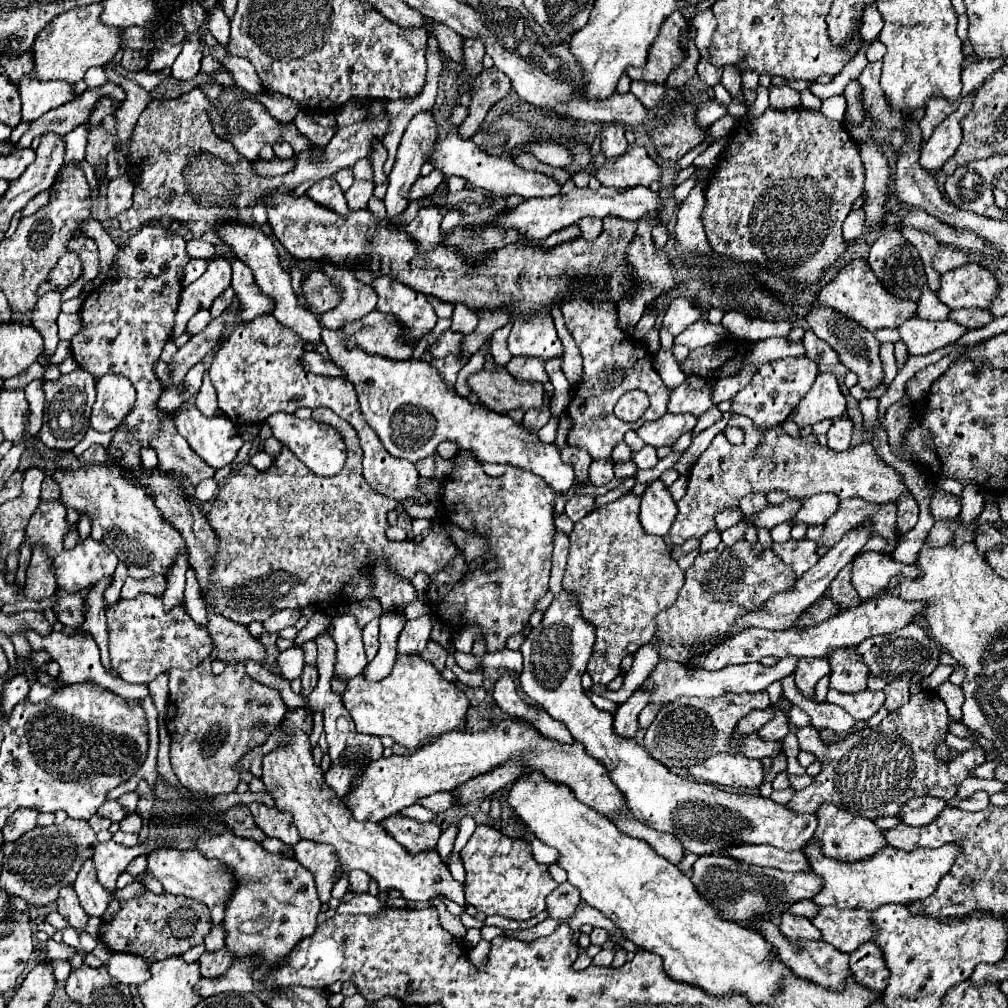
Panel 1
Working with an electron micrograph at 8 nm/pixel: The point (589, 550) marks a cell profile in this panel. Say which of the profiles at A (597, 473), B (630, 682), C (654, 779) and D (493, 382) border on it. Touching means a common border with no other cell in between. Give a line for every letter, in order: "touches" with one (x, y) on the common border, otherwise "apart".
A: apart
B: touches (643, 644)
C: touches (587, 621)
D: apart

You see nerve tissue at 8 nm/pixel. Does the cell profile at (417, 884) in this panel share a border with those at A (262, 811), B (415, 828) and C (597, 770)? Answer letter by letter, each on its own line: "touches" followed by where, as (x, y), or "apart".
A: touches (291, 819)
B: touches (401, 843)
C: touches (358, 819)

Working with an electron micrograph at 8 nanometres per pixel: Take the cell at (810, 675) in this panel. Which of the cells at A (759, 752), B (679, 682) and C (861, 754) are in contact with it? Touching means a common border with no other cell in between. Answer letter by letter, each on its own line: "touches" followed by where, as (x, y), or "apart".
A: apart
B: touches (796, 666)
C: apart

